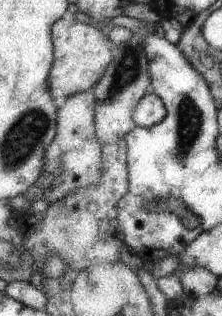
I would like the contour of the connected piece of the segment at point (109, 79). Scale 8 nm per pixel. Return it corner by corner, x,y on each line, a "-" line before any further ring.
141,41
125,42
113,46
114,57
110,65
106,67
102,78
92,87
96,99
96,110
94,111
95,139
101,144
109,144
124,138
124,135
133,127
131,121
131,110
139,98
148,92
150,77
147,68
147,58
141,50

